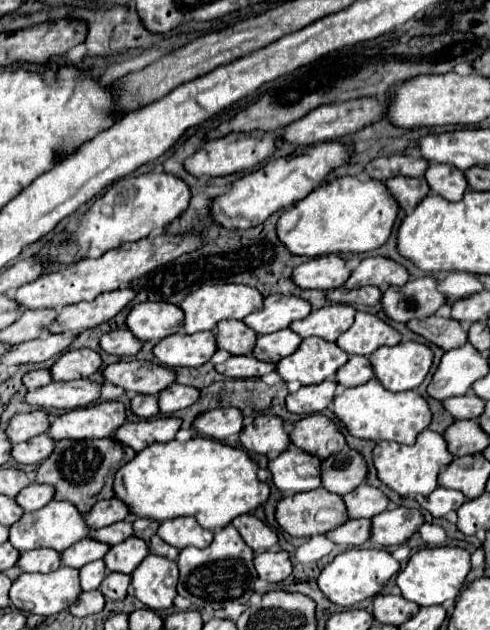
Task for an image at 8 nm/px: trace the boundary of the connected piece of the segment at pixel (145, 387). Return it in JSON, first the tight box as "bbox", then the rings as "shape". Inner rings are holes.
{"bbox":[103,361,175,395],"shape":[[[117,361],[103,369],[103,381],[125,389],[127,393],[157,395],[175,381],[175,373],[151,361]]]}

